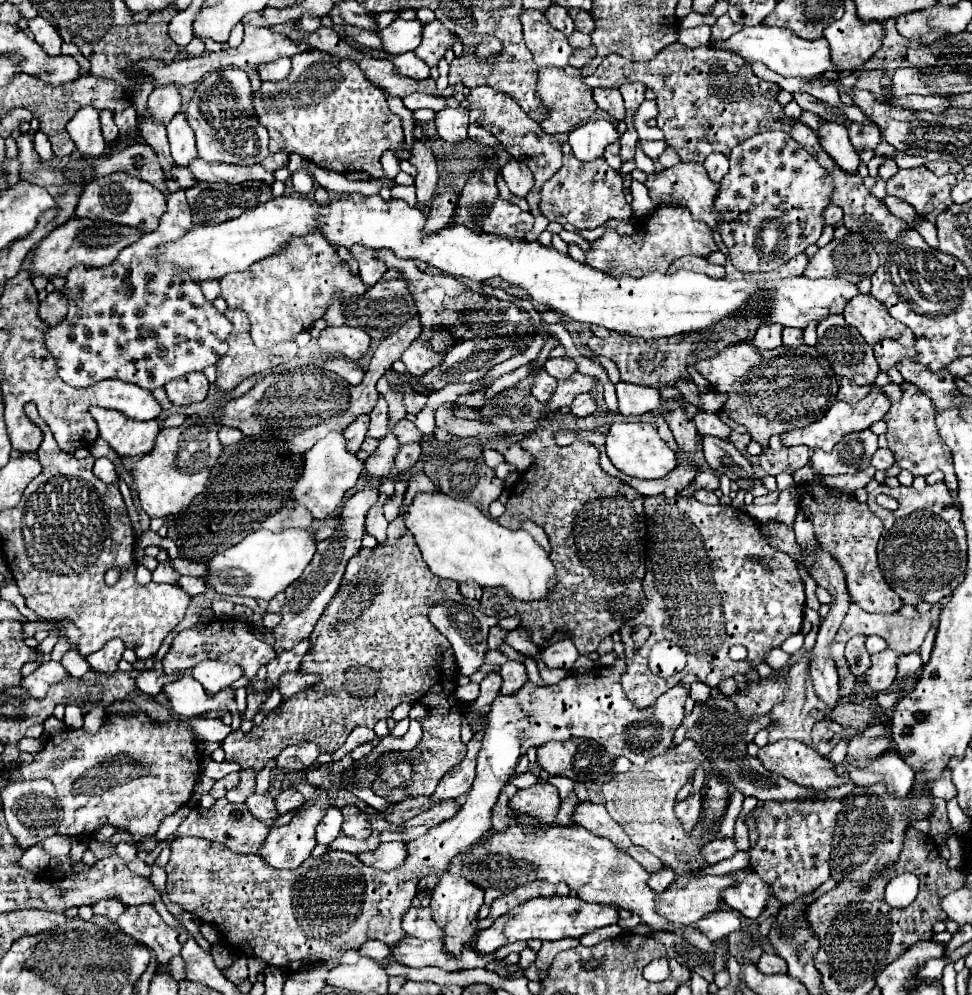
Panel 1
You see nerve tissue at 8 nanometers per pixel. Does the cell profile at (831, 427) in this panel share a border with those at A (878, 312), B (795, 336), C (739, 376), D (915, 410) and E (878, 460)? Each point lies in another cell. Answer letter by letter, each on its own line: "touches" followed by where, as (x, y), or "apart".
A: apart
B: apart
C: touches (811, 422)
D: touches (886, 411)
E: apart

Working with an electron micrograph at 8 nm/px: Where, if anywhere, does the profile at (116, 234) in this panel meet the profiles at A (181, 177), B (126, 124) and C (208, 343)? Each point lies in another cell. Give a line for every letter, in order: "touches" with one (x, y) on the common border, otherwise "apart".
A: apart
B: apart
C: touches (108, 263)

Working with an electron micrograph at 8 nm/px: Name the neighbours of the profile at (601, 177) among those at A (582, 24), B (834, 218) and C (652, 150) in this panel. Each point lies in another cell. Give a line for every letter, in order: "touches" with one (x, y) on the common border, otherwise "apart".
A: apart
B: apart
C: apart

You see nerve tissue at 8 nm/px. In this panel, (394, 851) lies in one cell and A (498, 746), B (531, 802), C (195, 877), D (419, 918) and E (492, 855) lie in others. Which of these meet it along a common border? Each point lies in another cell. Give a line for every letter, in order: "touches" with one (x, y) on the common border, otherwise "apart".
A: touches (406, 854)
B: apart
C: touches (363, 862)
D: apart
E: apart

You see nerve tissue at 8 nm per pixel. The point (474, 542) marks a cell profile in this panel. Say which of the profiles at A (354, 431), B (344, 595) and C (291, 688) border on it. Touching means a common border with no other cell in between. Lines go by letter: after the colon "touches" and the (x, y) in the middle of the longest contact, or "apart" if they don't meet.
A: apart
B: touches (422, 555)
C: apart

